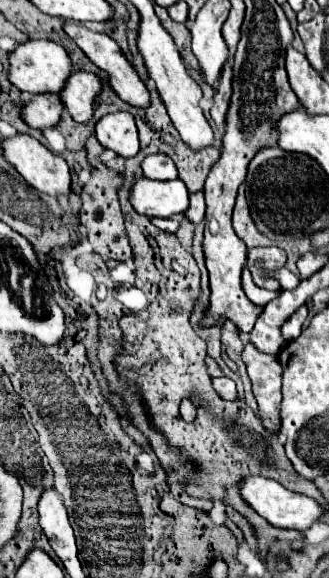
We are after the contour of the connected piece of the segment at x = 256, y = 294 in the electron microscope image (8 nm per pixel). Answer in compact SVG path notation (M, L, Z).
M247 267L243 269L243 291L245 291L245 295L247 295L255 305L267 305L271 299L277 297L277 293L267 291L267 289L263 289L263 287L257 287L255 281L251 279L251 271L249 271Z

